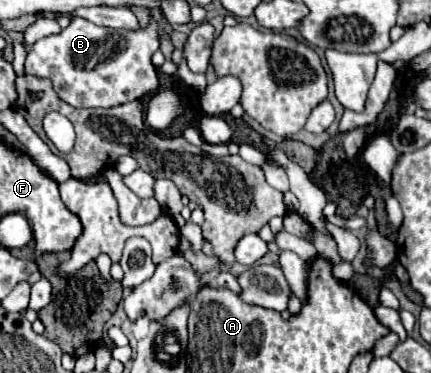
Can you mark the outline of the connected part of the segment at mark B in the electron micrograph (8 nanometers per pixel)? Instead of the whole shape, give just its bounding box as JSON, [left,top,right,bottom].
[25,16,159,108]

